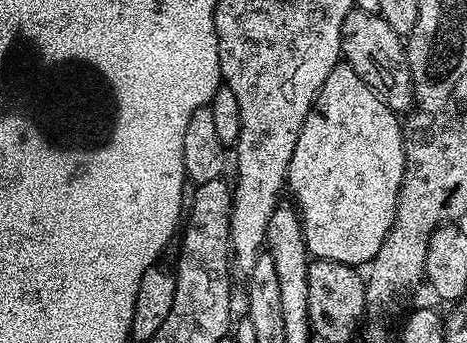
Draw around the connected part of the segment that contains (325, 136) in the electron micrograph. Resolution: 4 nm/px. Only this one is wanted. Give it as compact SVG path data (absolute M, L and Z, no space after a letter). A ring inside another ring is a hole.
M339 63L331 71L331 75L327 75L319 95L313 101L311 111L303 123L303 131L299 131L299 143L295 143L295 155L291 155L291 163L289 164L287 189L288 192L293 192L294 199L292 198L292 200L295 202L295 208L301 217L301 230L305 236L305 247L309 250L310 258L318 261L334 261L354 267L368 266L369 262L373 260L373 256L379 251L379 247L383 247L383 239L387 239L387 231L391 231L391 223L395 219L395 207L403 183L404 170L405 135L398 114L390 111L387 103L383 103L383 99L379 99L379 95L375 95L375 91L371 91L371 87L367 87L367 83L363 83L363 79L359 79L359 75L355 75L352 67Z

